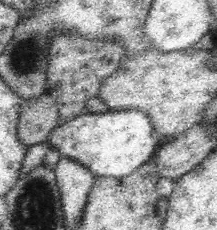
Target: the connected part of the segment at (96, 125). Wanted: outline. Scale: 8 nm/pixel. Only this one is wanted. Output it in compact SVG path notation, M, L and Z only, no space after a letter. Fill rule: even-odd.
M124 110L106 113L86 113L59 122L48 135L48 142L60 152L60 157L72 158L88 168L96 177L121 178L150 162L165 138L154 131L150 118L140 111Z

